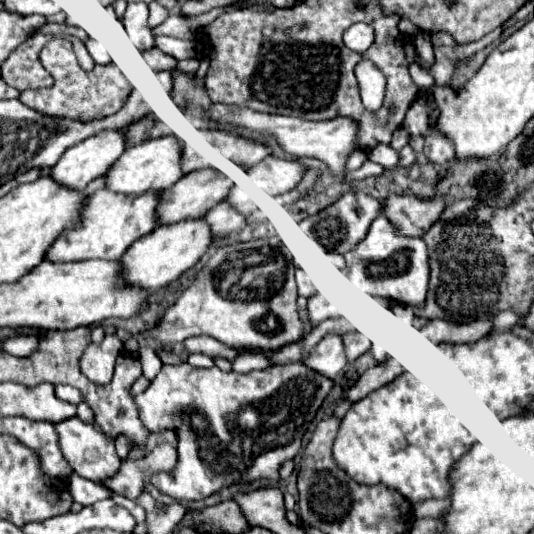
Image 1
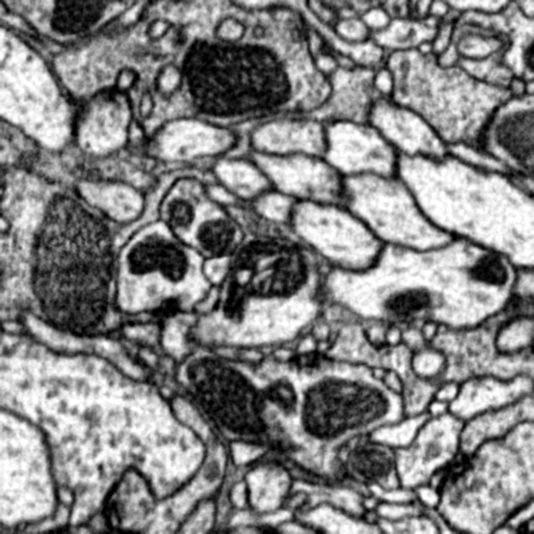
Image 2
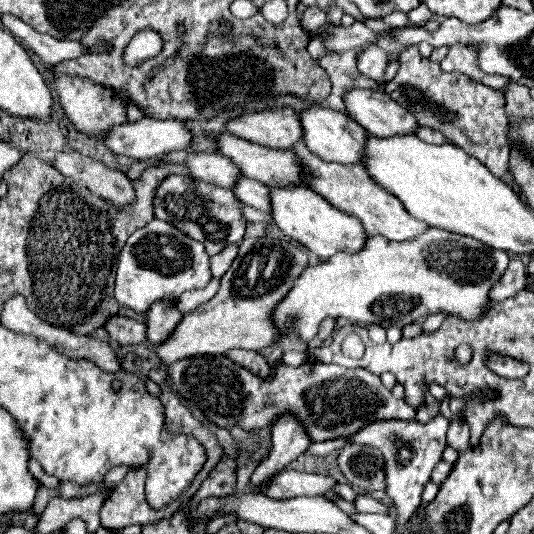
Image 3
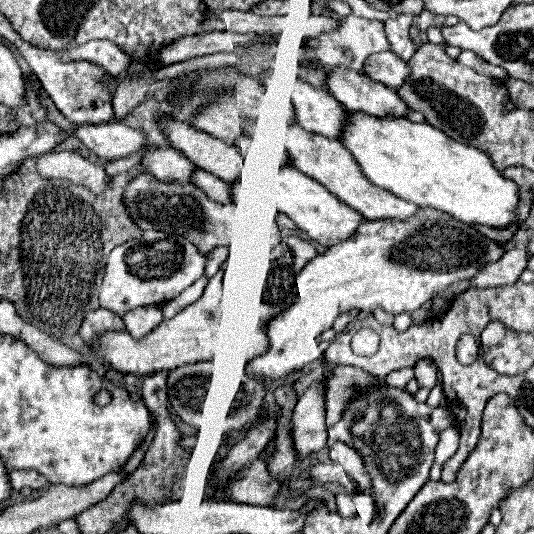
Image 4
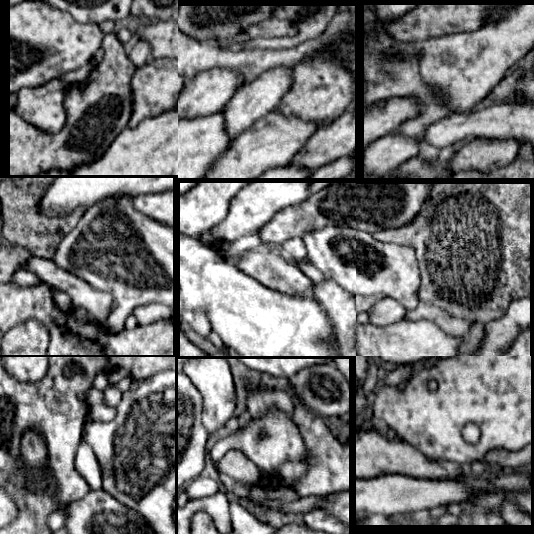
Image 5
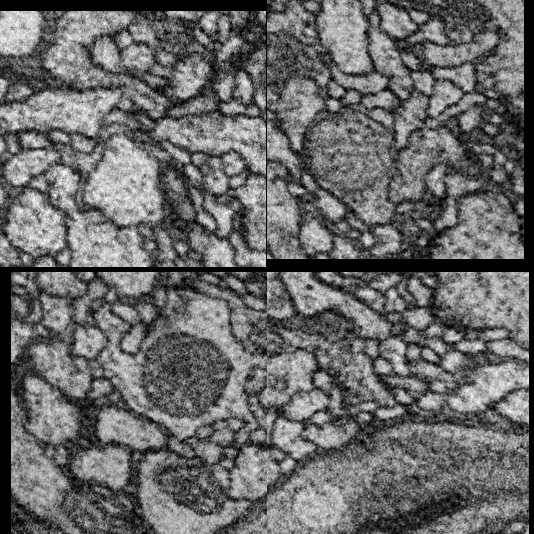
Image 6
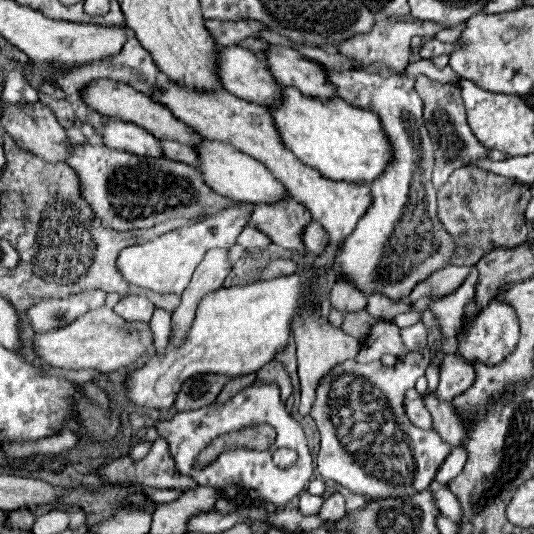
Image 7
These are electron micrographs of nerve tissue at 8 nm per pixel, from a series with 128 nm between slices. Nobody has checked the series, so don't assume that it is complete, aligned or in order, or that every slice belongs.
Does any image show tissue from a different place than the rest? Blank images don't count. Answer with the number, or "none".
6

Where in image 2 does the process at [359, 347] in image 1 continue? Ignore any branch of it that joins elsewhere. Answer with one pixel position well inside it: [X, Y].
[142, 334]

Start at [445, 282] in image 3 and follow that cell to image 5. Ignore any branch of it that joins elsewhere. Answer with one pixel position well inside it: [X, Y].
[140, 262]

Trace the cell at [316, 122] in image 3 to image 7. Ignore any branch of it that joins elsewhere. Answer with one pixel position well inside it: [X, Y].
[242, 74]

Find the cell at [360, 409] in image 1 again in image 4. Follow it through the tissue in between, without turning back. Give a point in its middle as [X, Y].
[43, 418]

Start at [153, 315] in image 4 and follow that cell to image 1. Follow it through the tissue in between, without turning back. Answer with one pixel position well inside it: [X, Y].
[328, 357]

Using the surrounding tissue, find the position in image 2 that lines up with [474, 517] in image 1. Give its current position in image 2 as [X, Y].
[52, 510]

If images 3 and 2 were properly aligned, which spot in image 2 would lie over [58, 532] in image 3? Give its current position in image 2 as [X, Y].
[58, 532]

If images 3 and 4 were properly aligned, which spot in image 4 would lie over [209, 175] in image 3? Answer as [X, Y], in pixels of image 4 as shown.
[195, 182]

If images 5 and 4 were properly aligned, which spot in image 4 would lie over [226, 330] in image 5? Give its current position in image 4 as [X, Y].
[322, 319]

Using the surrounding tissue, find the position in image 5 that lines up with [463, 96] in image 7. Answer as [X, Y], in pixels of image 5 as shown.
[79, 92]

